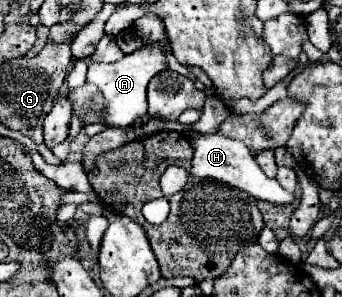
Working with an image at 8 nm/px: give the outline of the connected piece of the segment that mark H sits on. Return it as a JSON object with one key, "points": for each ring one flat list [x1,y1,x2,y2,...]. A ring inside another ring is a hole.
{"points":[[198,135,190,139,192,149,194,149,194,157,192,157,192,169,190,173,194,177,200,179,218,179,224,183,230,183,236,189,242,189,250,195,254,195,256,199,274,203,274,205,284,205,284,203,294,203,294,195,284,191,282,185,276,179,268,179,264,175,264,171,260,169,260,165,256,163,254,155,250,153,250,149,236,139,224,137,224,135]]}

